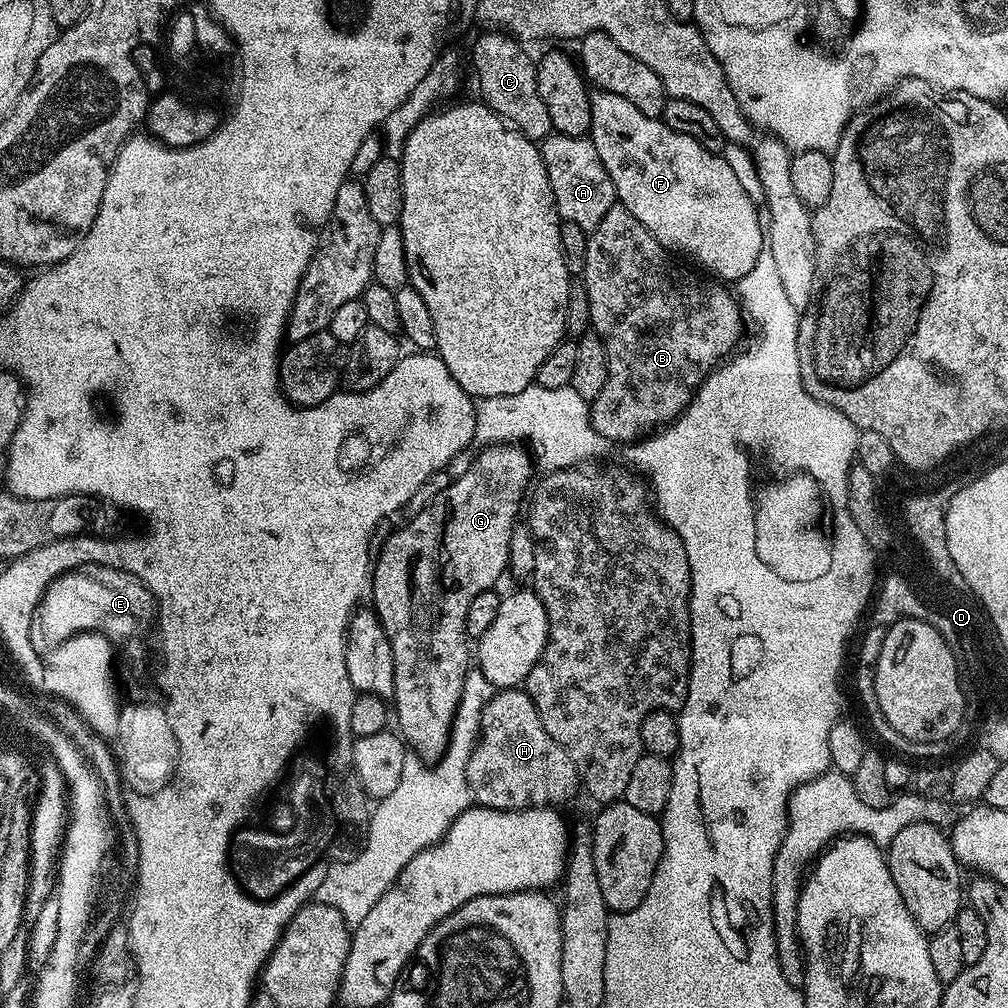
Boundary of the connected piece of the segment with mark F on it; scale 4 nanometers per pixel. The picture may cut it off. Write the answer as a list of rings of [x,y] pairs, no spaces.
[[[596,90],[591,93],[591,97],[590,118],[592,119],[592,131],[590,139],[594,150],[598,150],[598,158],[602,158],[602,166],[606,166],[606,174],[610,174],[610,178],[614,182],[614,190],[616,191],[619,207],[624,208],[630,214],[634,214],[634,218],[638,218],[638,222],[642,222],[642,226],[646,226],[646,230],[650,230],[650,234],[654,234],[656,241],[664,248],[667,248],[669,252],[673,254],[681,252],[682,255],[689,256],[693,260],[693,262],[691,261],[693,265],[701,264],[705,268],[705,270],[703,269],[705,273],[711,274],[724,282],[729,282],[728,280],[738,282],[746,274],[750,274],[750,270],[756,265],[756,261],[761,259],[762,253],[765,251],[766,232],[762,227],[762,216],[756,213],[755,202],[748,197],[748,192],[744,189],[744,184],[740,181],[739,174],[723,160],[724,156],[719,152],[711,152],[706,149],[695,138],[687,136],[685,133],[674,131],[664,123],[663,119],[644,116],[642,110],[638,110],[638,106],[634,106],[634,102],[626,102],[626,98],[618,98],[618,94]]]

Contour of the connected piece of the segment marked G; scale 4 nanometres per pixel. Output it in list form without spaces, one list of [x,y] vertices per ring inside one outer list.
[[[492,442],[476,456],[476,461],[453,482],[449,488],[444,488],[409,524],[404,524],[384,545],[380,548],[380,557],[375,557],[374,567],[370,572],[370,596],[372,592],[371,607],[376,613],[376,617],[382,622],[386,630],[386,638],[390,642],[390,650],[394,654],[394,724],[398,729],[405,745],[415,755],[419,756],[425,762],[435,762],[440,759],[448,750],[448,737],[452,735],[452,723],[456,720],[456,708],[460,704],[460,695],[464,689],[464,679],[470,671],[470,640],[464,631],[466,622],[466,610],[470,610],[470,602],[478,598],[478,594],[491,592],[497,587],[496,583],[500,580],[500,575],[506,572],[508,568],[508,555],[510,554],[510,538],[512,529],[518,523],[518,517],[521,515],[522,504],[520,508],[520,499],[529,491],[532,480],[532,468],[534,469],[534,460],[527,447],[521,446],[516,442]]]

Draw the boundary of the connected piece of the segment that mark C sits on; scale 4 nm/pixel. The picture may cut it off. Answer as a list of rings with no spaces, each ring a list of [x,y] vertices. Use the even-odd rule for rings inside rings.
[[[484,30],[479,34],[481,36],[472,44],[472,68],[476,71],[476,84],[480,87],[479,99],[528,140],[539,142],[553,135],[546,102],[542,102],[542,94],[538,94],[536,60],[528,57],[524,49],[527,47],[507,32]]]

